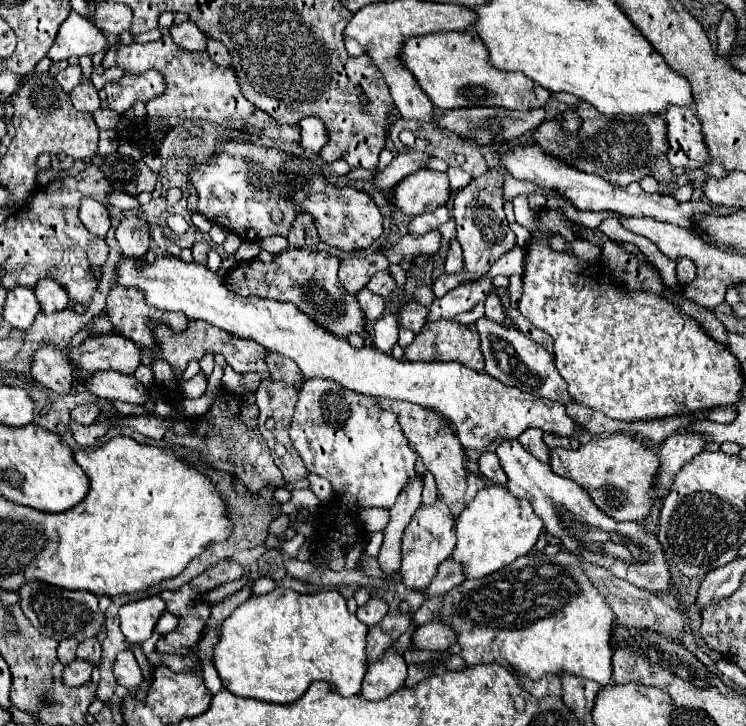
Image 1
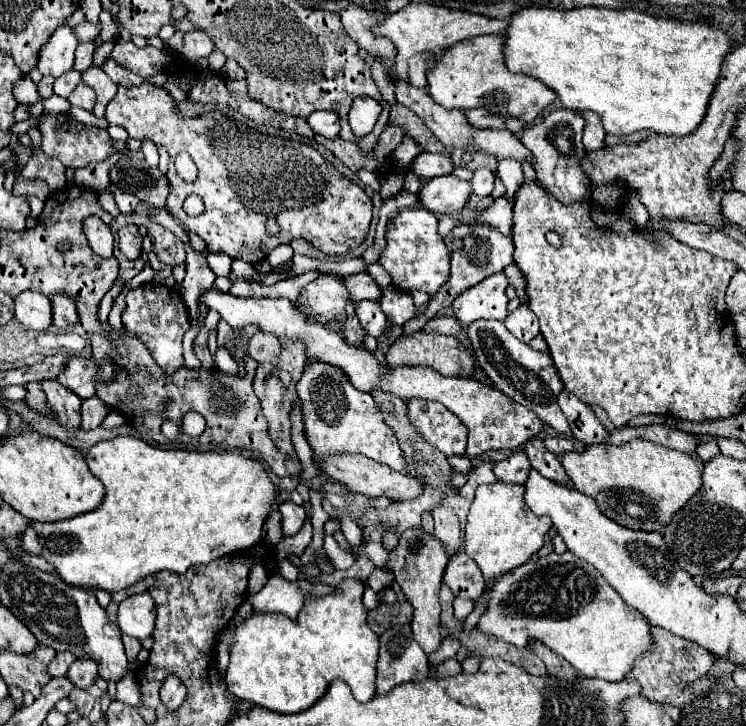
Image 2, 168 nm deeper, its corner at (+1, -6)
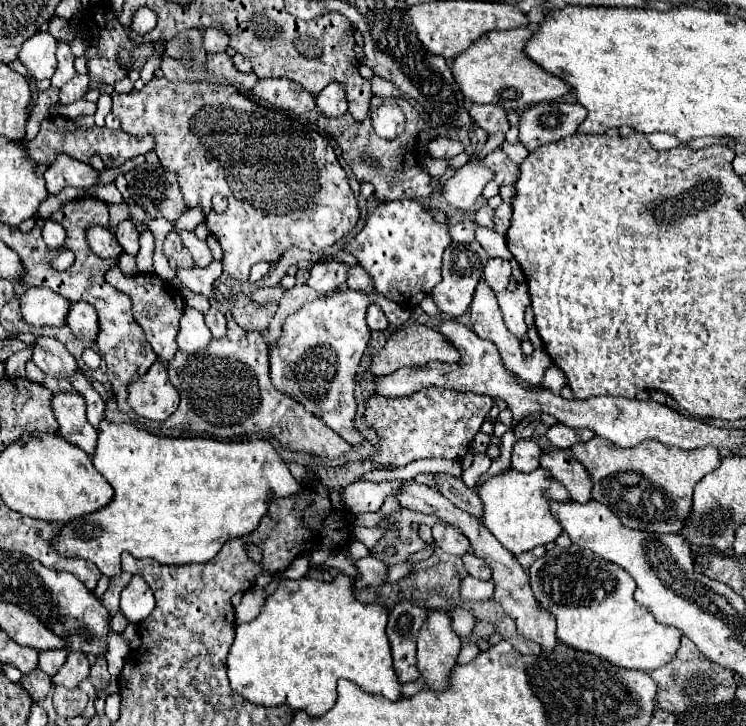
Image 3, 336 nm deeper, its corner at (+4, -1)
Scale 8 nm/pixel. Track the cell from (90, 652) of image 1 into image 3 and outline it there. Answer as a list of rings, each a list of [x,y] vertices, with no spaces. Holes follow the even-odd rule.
[[[68,652],[66,662],[62,664],[62,668],[58,670],[58,674],[52,678],[56,686],[64,686],[64,688],[76,688],[82,680],[86,680],[90,674],[90,664],[86,654],[74,654]]]

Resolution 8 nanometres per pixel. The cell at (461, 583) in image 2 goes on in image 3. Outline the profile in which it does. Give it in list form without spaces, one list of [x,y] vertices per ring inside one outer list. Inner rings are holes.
[[[466,554],[462,560],[464,560],[464,566],[466,566],[466,570],[468,570],[470,576],[474,576],[478,580],[490,580],[492,578],[490,568],[486,566],[486,562],[482,558],[478,558],[474,554]]]

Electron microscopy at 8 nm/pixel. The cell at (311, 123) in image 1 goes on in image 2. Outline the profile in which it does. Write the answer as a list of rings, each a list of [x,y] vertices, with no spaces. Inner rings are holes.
[[[315,111],[307,117],[307,123],[317,135],[323,135],[327,139],[337,139],[339,135],[339,117],[335,111]]]

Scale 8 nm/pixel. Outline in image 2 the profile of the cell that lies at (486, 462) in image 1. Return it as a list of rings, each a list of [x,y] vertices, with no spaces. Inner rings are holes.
[[[515,451],[509,459],[497,461],[493,467],[493,473],[497,481],[503,481],[503,483],[525,483],[529,469],[531,465],[527,455],[523,455],[521,451]]]

